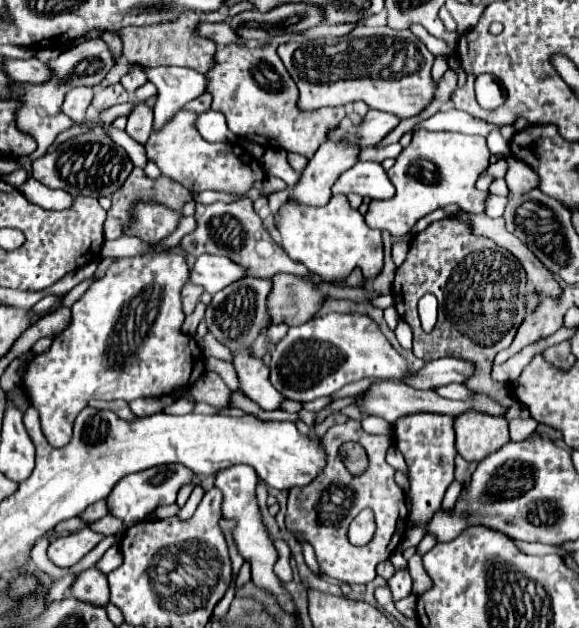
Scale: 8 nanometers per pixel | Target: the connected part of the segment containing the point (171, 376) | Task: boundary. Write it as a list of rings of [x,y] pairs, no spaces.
[[[134,202],[130,208],[130,222],[122,228],[124,236],[136,236],[148,244],[148,250],[132,258],[116,258],[104,278],[90,284],[86,294],[72,306],[70,326],[54,336],[52,348],[44,354],[32,356],[24,374],[24,386],[28,390],[32,406],[38,408],[42,420],[42,432],[50,446],[62,448],[72,438],[72,426],[78,412],[94,400],[126,400],[148,396],[170,394],[176,386],[192,386],[206,370],[204,354],[198,348],[196,340],[188,334],[182,334],[180,326],[184,322],[180,290],[190,278],[190,268],[182,254],[172,254],[170,250],[158,250],[160,242],[168,238],[182,218],[182,212],[170,210],[164,204],[156,202]]]

